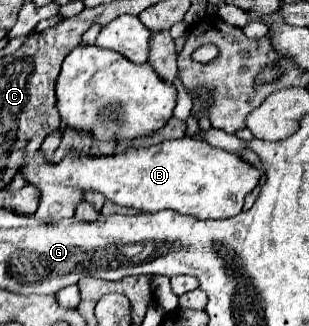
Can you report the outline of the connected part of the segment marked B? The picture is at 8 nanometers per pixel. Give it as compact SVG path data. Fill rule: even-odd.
M192 137L164 141L148 149L128 149L122 155L110 157L76 157L76 153L68 153L58 165L50 165L38 151L28 159L22 175L42 193L38 219L44 223L74 217L74 209L86 189L100 191L120 207L134 207L148 213L172 209L198 219L228 219L242 211L244 197L262 177L240 153L216 149Z

